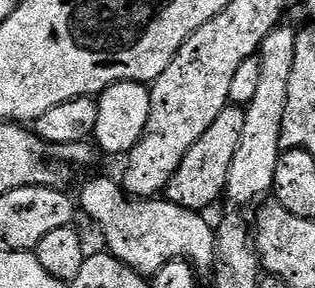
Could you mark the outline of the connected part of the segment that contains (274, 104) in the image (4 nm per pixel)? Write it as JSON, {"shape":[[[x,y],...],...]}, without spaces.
{"shape":[[[280,25],[275,27],[259,47],[257,56],[261,65],[261,78],[257,80],[257,94],[245,105],[245,130],[241,133],[241,145],[233,153],[233,165],[229,165],[226,202],[235,207],[258,204],[263,194],[275,186],[277,161],[281,154],[281,121],[285,115],[285,97],[289,95],[289,73],[293,71],[293,49],[296,28]]]}

